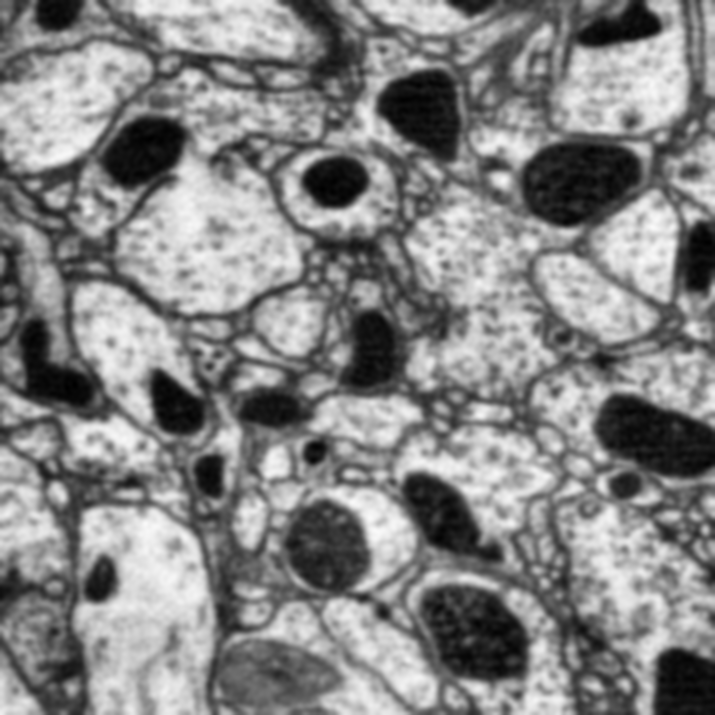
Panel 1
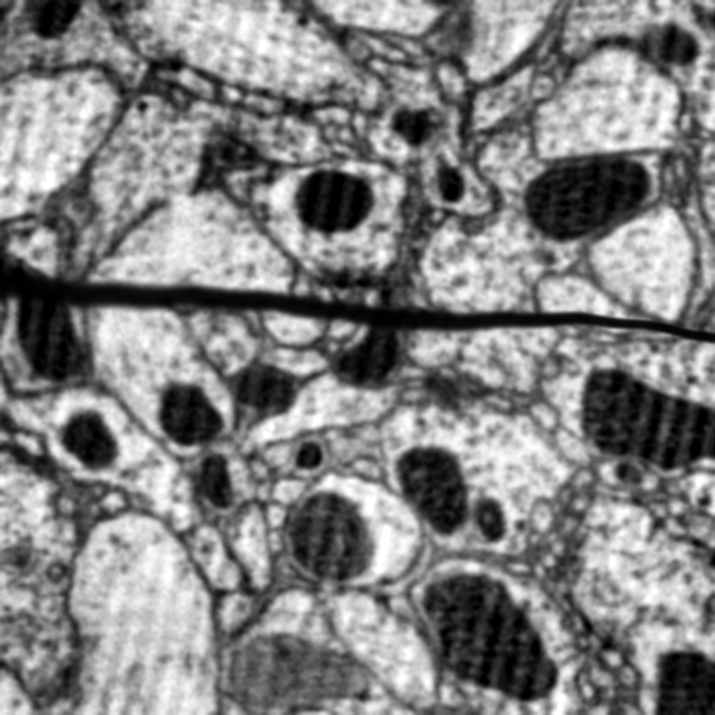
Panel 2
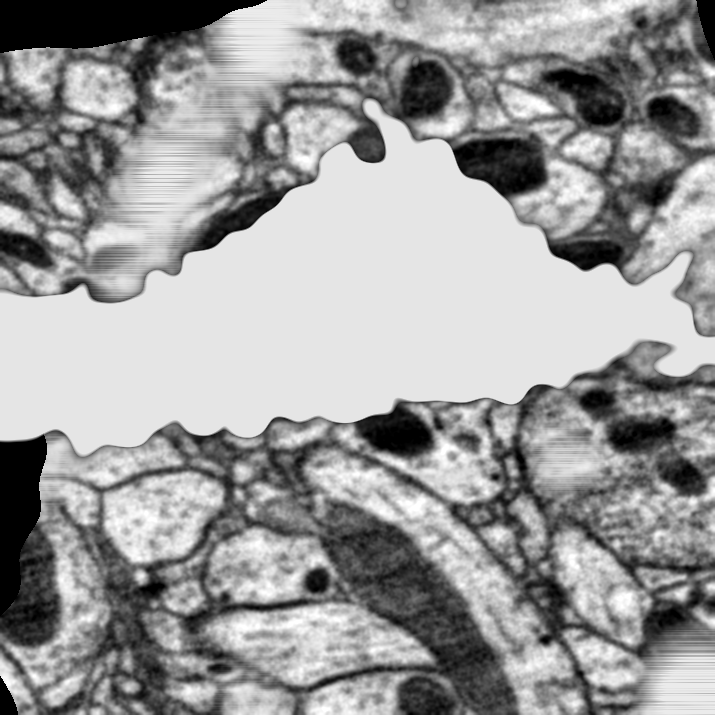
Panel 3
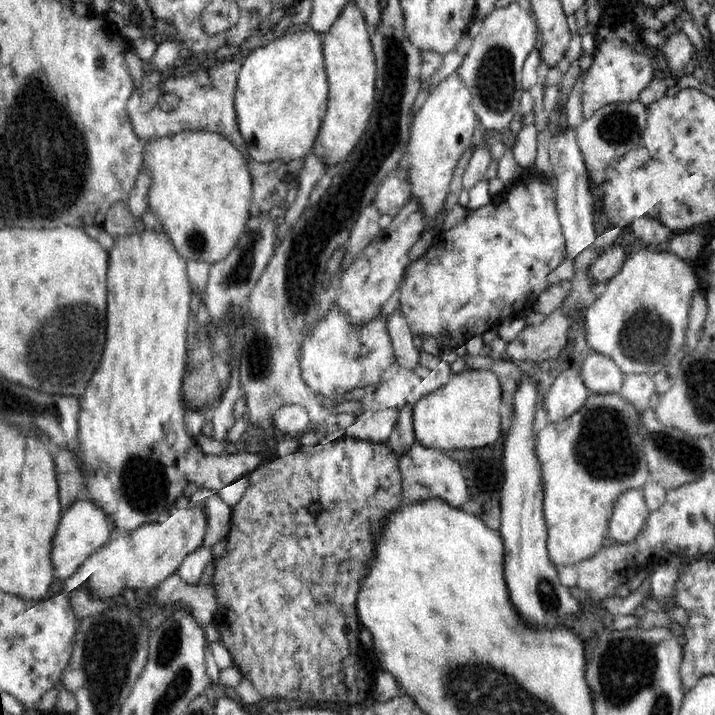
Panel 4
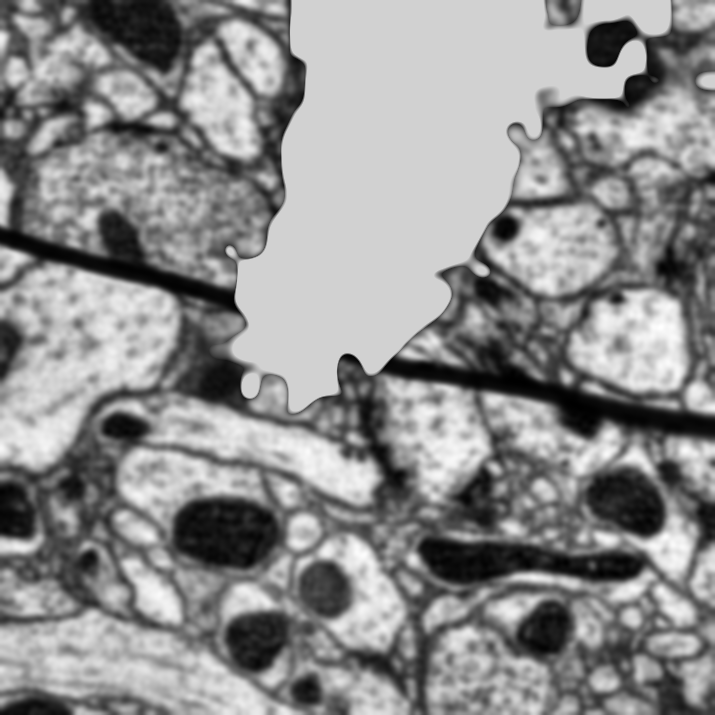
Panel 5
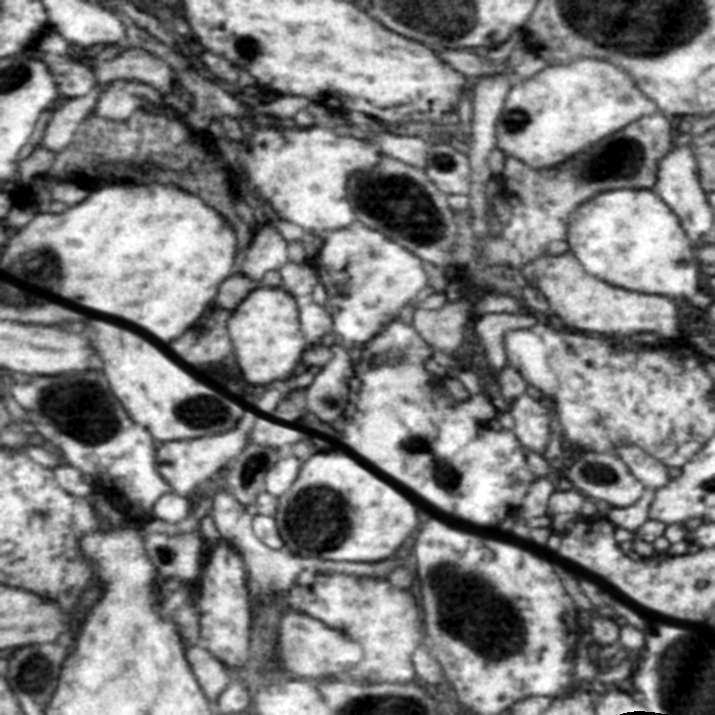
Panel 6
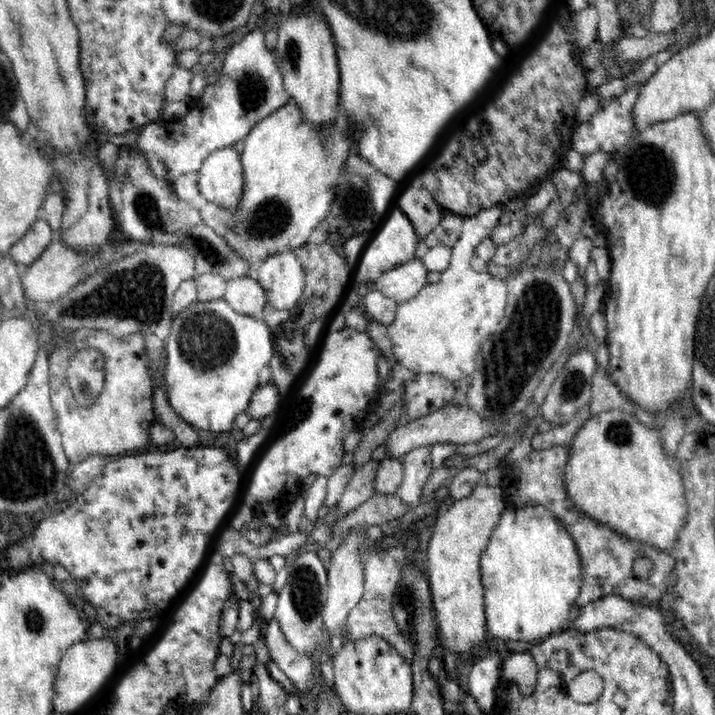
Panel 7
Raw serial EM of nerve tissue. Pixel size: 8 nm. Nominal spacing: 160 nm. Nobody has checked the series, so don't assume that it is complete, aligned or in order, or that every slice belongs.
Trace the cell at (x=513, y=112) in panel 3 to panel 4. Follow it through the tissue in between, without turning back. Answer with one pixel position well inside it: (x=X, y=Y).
(x=686, y=522)

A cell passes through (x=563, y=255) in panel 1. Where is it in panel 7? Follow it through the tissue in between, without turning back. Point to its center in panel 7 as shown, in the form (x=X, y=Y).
(x=462, y=529)

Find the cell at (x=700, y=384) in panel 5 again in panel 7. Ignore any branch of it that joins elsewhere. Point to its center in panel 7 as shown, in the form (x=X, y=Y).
(x=485, y=674)

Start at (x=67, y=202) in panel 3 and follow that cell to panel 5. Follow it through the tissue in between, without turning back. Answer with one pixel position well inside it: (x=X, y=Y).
(x=675, y=645)

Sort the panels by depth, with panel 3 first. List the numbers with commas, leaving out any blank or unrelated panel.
3, 5, 4, 7, 6, 2, 1

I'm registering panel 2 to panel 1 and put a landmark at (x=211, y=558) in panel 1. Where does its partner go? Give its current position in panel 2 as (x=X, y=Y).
(x=212, y=546)

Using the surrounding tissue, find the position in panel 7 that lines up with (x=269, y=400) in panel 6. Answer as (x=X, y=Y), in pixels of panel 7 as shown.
(x=339, y=271)

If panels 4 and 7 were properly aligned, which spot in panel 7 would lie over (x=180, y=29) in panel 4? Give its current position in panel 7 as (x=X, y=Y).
(x=631, y=640)

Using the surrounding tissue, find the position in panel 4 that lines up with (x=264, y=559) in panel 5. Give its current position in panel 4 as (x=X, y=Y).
(x=640, y=399)

